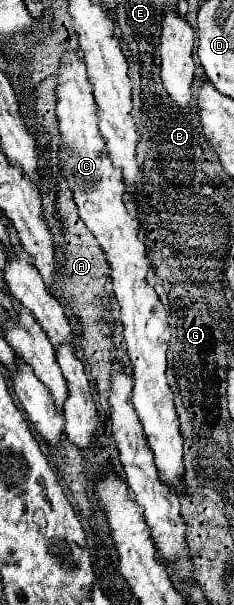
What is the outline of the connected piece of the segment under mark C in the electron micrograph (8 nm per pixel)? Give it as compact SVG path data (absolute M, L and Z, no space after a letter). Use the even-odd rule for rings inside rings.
M69 52L63 56L61 66L57 70L57 88L55 88L55 116L59 122L59 172L65 178L69 190L73 192L73 202L77 204L79 218L95 236L97 244L105 252L105 260L111 268L111 284L115 300L121 308L121 324L123 336L127 344L127 354L133 364L133 406L141 418L147 444L155 452L155 464L159 476L165 484L169 484L177 494L183 492L181 476L183 476L183 436L179 432L179 418L175 414L173 392L167 384L167 362L165 352L169 346L169 322L163 304L159 302L153 286L147 282L147 248L143 240L139 240L139 222L131 218L123 204L125 182L121 178L121 170L111 164L111 158L105 150L105 138L101 138L95 114L95 100L91 92L91 82L87 80L85 64L75 54Z

